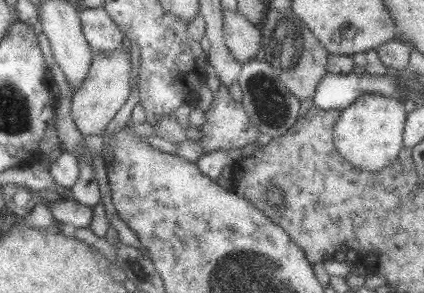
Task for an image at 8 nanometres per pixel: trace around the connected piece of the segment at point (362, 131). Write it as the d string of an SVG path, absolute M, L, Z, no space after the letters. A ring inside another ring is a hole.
M363 94L342 111L335 124L333 142L336 150L356 168L379 172L398 160L407 118L408 113L400 100L381 94Z

